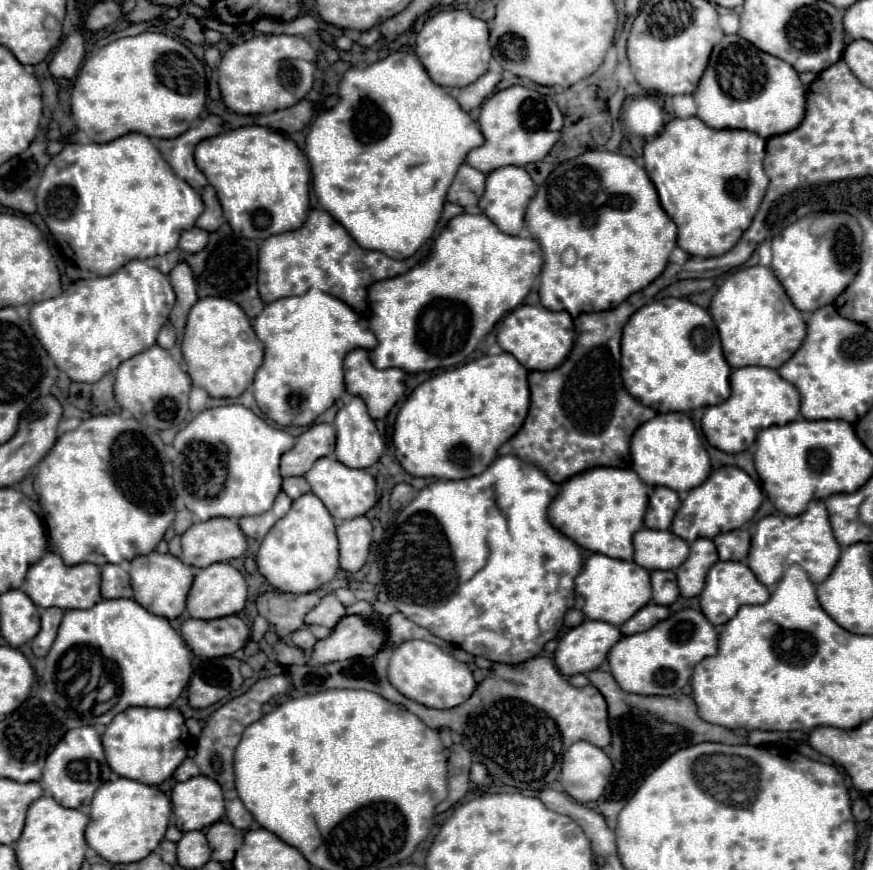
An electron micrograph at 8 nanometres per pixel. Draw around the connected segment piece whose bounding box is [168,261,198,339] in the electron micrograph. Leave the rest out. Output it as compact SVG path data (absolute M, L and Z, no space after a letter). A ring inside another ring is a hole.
M180 261L172 271L170 271L170 283L174 287L174 293L176 293L176 305L174 309L170 311L170 323L176 327L178 331L178 339L184 331L184 325L186 325L186 317L188 317L188 311L192 309L192 305L198 301L198 295L196 295L196 281L194 281L194 275L192 275L192 269L186 261Z

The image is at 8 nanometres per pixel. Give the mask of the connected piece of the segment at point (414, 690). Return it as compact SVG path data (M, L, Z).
M406 641L398 645L388 665L388 679L408 699L434 709L456 707L464 703L476 689L470 667L428 641Z

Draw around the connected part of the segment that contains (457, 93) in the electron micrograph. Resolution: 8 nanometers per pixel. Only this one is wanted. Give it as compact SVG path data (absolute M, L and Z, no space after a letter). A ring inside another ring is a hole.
M488 71L478 81L474 81L472 85L460 87L460 89L452 89L452 97L458 101L458 105L464 111L472 111L472 109L480 107L488 95L494 93L498 81L500 81L500 73Z

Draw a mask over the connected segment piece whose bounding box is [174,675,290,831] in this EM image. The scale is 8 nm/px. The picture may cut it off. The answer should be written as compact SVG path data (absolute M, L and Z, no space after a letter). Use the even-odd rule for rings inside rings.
M278 675L278 677L268 677L268 679L262 679L258 681L250 691L246 691L244 695L232 699L230 703L222 705L218 711L214 711L208 719L206 719L206 727L202 729L202 735L198 737L198 753L196 757L192 759L186 759L174 773L176 781L182 781L182 779L190 779L194 775L208 775L212 779L216 779L222 789L224 789L224 799L226 799L226 815L230 819L230 823L236 827L236 829L248 829L252 825L252 815L248 813L248 809L242 805L240 797L236 795L236 789L234 789L234 771L232 771L232 755L242 739L242 731L252 725L254 721L258 721L262 717L262 705L276 693L284 693L290 685L290 679L286 675ZM218 755L220 757L220 771L214 769L212 765L212 757Z

